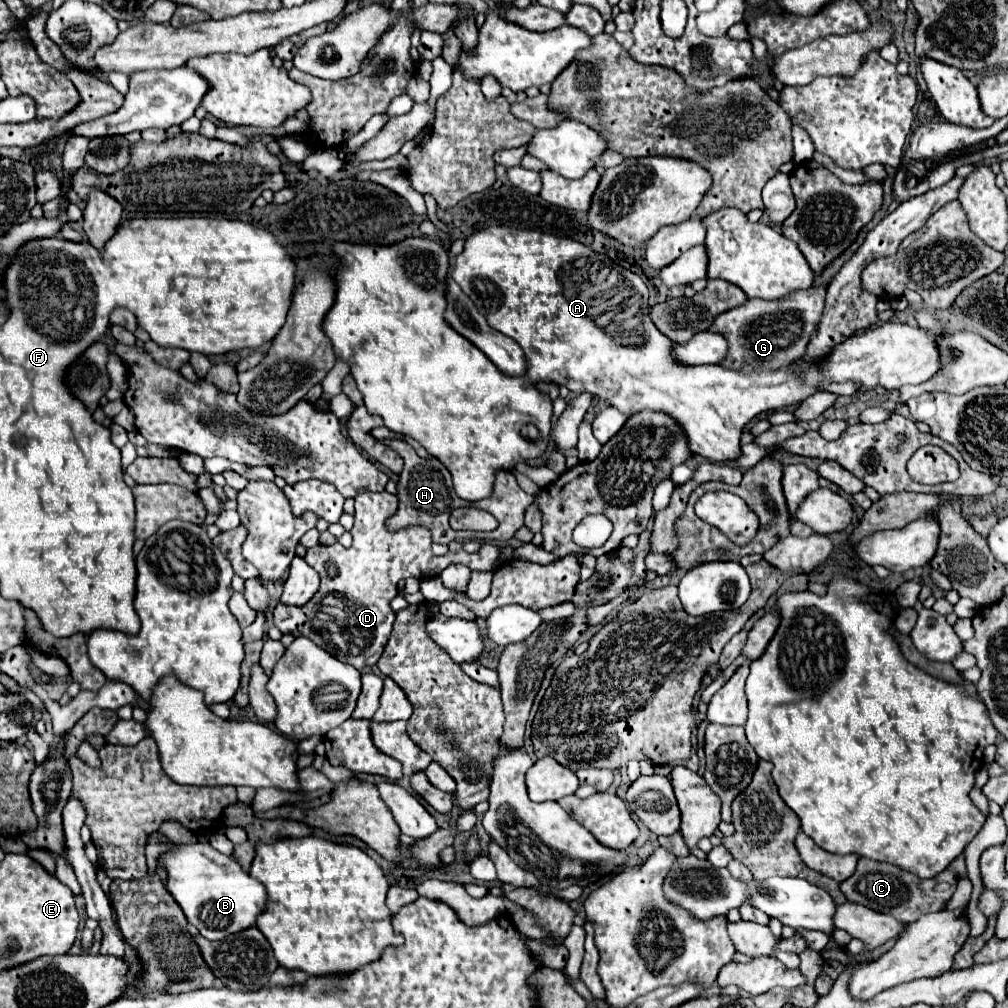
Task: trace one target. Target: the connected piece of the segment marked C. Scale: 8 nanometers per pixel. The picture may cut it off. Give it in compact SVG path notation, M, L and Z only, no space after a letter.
M965 854L957 856L949 868L945 868L939 876L921 880L917 884L905 884L905 870L891 866L891 864L881 864L877 860L861 858L857 864L857 870L853 876L849 876L845 882L841 882L841 890L847 896L847 900L863 904L875 912L889 914L897 918L903 924L915 922L919 916L929 914L929 912L939 912L945 908L945 902L953 896L955 886L961 878L967 878L967 868L965 868Z

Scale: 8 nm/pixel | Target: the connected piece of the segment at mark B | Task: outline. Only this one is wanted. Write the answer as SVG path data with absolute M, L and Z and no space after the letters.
M195 842L191 848L171 844L169 850L157 858L157 864L165 868L165 886L185 912L187 920L209 940L221 940L243 928L255 926L257 912L263 912L267 896L263 884L243 872L231 856L217 852L209 844Z

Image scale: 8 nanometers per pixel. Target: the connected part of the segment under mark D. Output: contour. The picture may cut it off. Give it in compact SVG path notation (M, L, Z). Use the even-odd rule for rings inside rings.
M385 490L383 492L361 492L359 496L355 496L355 540L353 540L353 544L349 548L343 548L341 544L333 544L333 546L317 544L307 550L305 560L309 566L317 568L317 572L321 576L321 588L309 600L309 604L289 606L289 604L279 602L275 606L273 622L283 634L291 634L295 638L305 636L305 638L313 640L319 648L327 650L331 656L355 666L357 670L363 670L365 666L375 666L383 654L383 648L389 640L389 634L391 634L391 628L395 622L395 612L391 610L389 602L399 594L397 584L401 580L419 576L419 574L427 574L427 578L433 578L433 576L439 576L441 570L447 568L449 564L465 564L471 570L491 570L491 564L501 554L501 550L497 546L481 544L479 552L475 552L475 554L449 552L447 556L435 556L431 552L431 532L427 532L427 528L411 526L411 528L403 528L399 532L389 532L385 528L385 520L395 514L395 508L397 508L397 496L393 496ZM317 604L343 604L343 606L325 610L323 606L317 606Z

